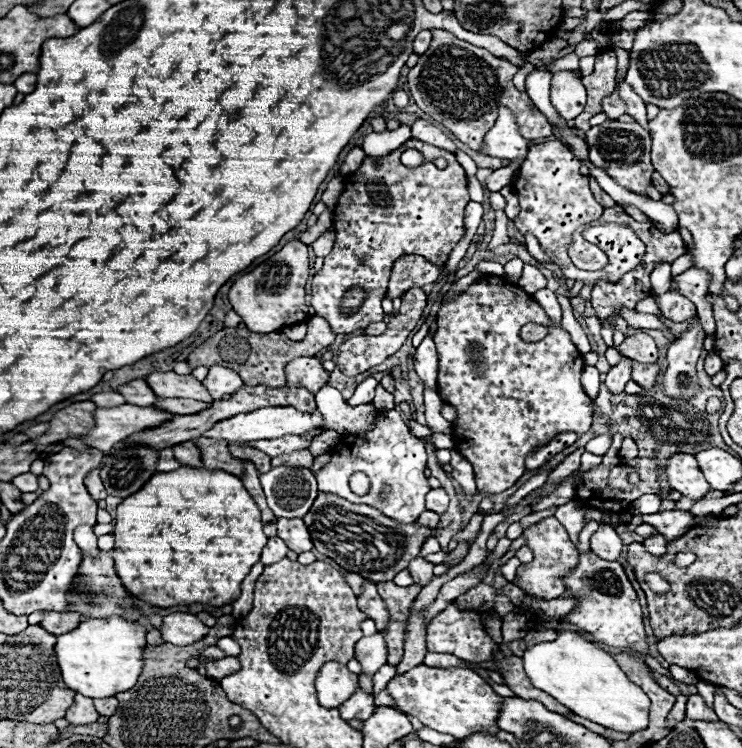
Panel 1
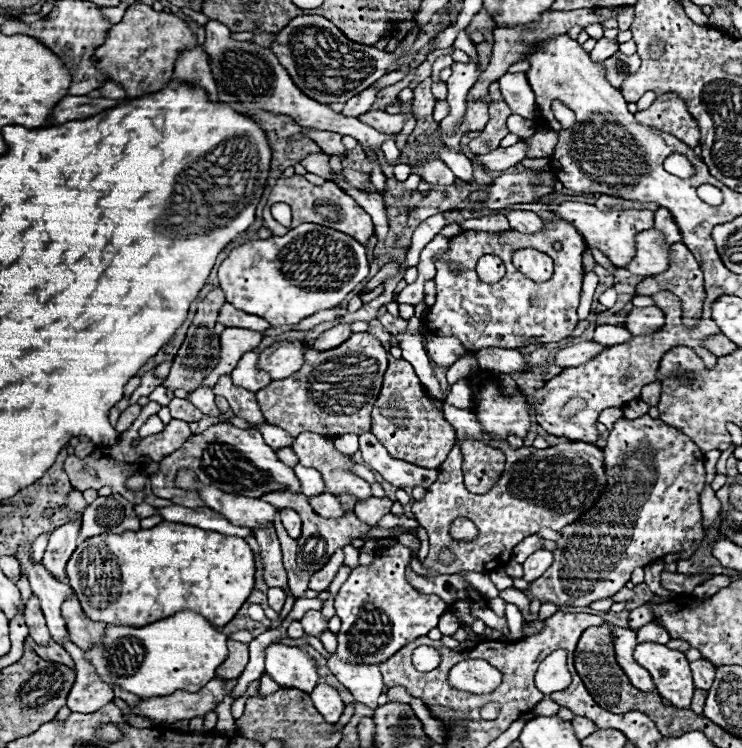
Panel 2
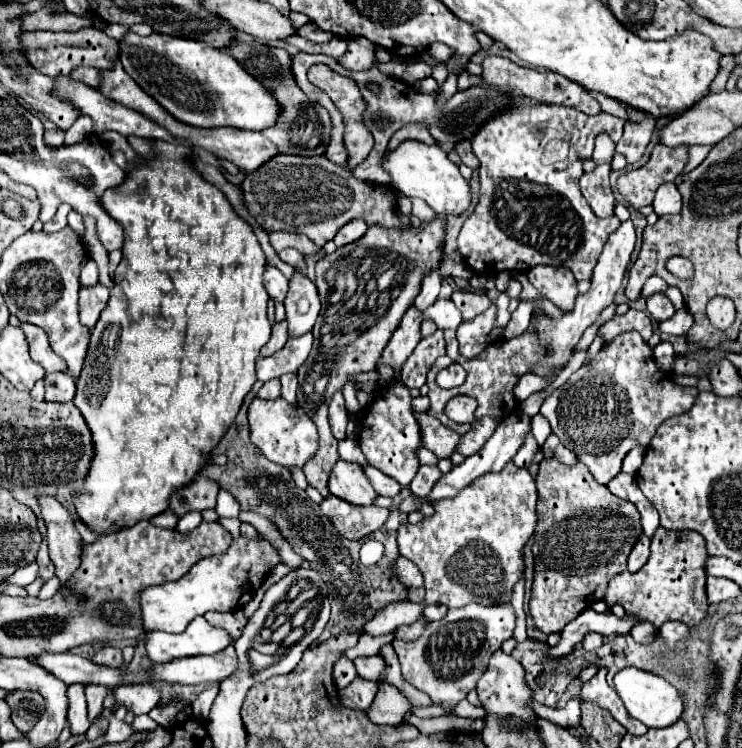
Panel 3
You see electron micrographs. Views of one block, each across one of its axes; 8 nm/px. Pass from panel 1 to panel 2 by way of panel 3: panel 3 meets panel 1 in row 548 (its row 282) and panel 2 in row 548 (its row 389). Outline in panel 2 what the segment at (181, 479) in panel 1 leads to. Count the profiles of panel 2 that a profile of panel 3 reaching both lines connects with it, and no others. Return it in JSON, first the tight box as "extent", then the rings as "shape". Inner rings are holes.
{"extent":[66,522,256,626],"shape":[[[162,522],[150,530],[126,534],[100,534],[84,540],[66,566],[68,584],[76,592],[82,610],[96,622],[114,626],[146,626],[180,610],[194,610],[214,626],[226,626],[254,590],[256,562],[244,538],[224,536],[196,526]]]}

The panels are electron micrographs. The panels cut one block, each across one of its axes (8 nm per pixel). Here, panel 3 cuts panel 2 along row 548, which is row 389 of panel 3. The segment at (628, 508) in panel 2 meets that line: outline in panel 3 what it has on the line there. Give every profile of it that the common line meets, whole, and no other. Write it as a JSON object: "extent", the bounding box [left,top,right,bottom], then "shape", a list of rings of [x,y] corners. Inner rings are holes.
{"extent":[540,332,698,484],"shape":[[[624,332],[602,346],[588,364],[574,372],[566,384],[556,388],[542,402],[540,414],[550,422],[552,432],[588,466],[600,484],[620,474],[624,456],[634,446],[648,446],[656,428],[682,412],[688,412],[698,396],[696,388],[676,386],[658,370],[652,348],[638,332]]]}

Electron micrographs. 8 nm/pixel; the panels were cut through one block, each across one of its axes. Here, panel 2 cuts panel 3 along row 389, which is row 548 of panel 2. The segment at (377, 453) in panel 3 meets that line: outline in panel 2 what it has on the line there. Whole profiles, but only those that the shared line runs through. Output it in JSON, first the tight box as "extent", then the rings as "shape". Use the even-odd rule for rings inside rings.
{"extent":[334,546,446,664],"shape":[[[406,546],[378,548],[370,566],[358,566],[342,584],[334,598],[336,616],[342,618],[336,654],[342,662],[380,664],[386,662],[400,646],[426,636],[438,626],[438,618],[446,612],[446,604],[434,594],[420,594],[406,582],[406,566],[410,550]]]}

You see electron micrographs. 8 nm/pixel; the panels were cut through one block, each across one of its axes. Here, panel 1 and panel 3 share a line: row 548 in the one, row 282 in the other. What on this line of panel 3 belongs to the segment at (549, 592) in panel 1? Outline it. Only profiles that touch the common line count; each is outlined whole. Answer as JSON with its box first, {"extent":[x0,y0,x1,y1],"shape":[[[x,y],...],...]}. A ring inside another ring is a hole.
{"extent":[526,266,578,314],"shape":[[[536,266],[526,272],[530,282],[546,296],[556,308],[568,314],[574,308],[574,300],[578,296],[576,280],[568,268],[550,268],[550,266]]]}

